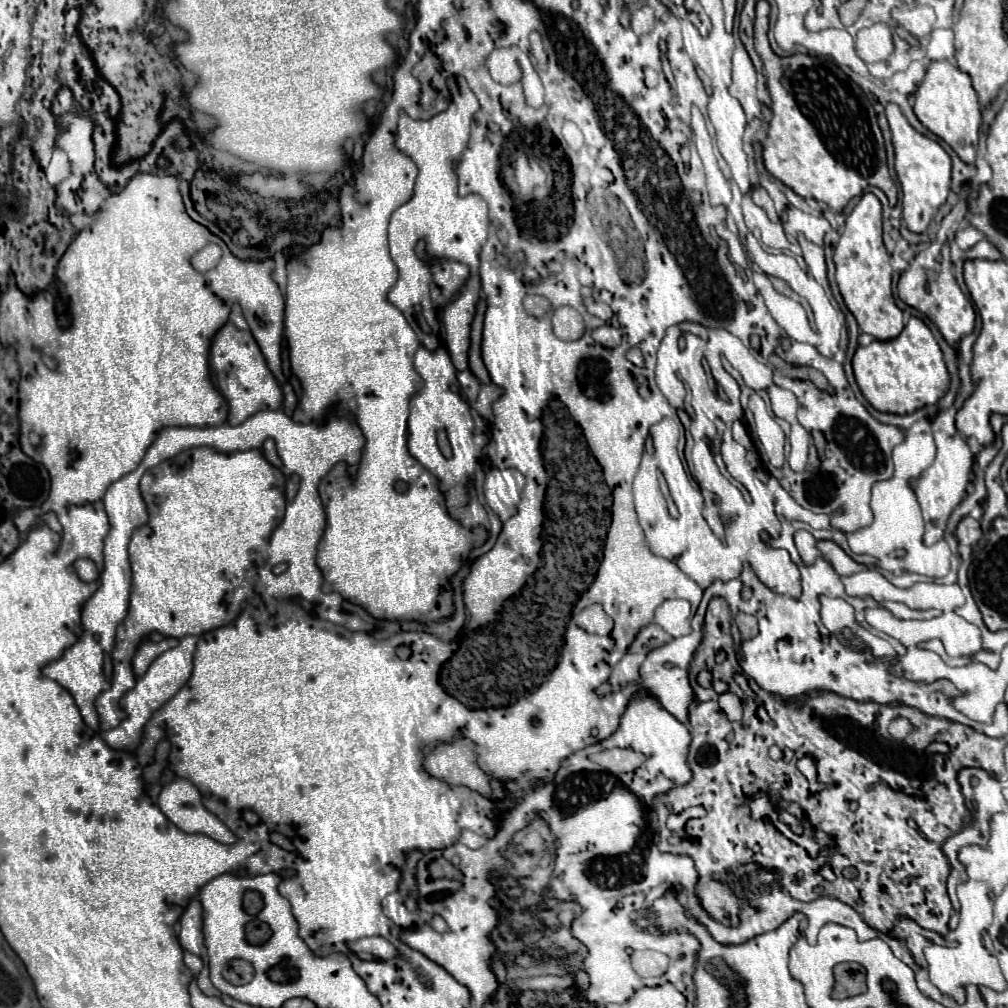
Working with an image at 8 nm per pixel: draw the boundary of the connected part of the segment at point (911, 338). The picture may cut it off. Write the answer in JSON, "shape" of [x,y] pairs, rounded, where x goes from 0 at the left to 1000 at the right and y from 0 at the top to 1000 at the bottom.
{"shape":[[[903,314],[895,330],[887,336],[867,336],[863,342],[853,342],[847,350],[845,364],[849,380],[861,400],[877,410],[907,410],[917,402],[927,402],[940,386],[935,348],[931,348],[931,340],[925,328],[911,314]]]}

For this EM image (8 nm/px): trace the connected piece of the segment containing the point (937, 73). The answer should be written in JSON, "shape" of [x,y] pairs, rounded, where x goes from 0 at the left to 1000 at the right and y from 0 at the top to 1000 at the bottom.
{"shape":[[[925,61],[905,96],[907,96],[907,112],[913,118],[913,122],[919,124],[927,134],[937,138],[956,162],[966,162],[974,116],[972,116],[970,94],[962,82],[962,76],[942,61]]]}

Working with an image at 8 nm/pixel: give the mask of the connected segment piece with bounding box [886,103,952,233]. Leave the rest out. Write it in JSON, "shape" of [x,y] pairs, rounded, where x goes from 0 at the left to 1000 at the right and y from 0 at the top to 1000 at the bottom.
{"shape":[[[889,102],[879,104],[879,118],[883,122],[885,130],[885,142],[889,150],[889,174],[895,186],[895,217],[899,225],[907,231],[917,231],[927,217],[933,203],[938,199],[942,191],[942,154],[937,150],[937,146],[931,140],[925,140],[923,136],[911,132],[897,116],[893,106]]]}

